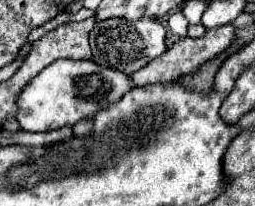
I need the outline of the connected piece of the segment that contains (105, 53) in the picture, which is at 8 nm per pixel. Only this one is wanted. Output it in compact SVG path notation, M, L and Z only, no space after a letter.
M123 19L97 21L95 29L91 31L89 43L91 43L95 63L99 63L103 67L119 69L119 71L129 73L129 75L139 71L149 61L153 61L155 57L159 57L161 53L167 51L165 27L155 19L139 19L135 23L129 23L129 21L123 21Z

